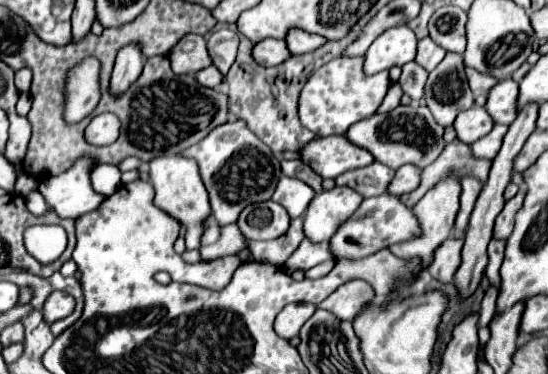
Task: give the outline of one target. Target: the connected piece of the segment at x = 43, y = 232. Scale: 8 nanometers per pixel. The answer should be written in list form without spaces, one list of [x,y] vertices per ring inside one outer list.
[[[29,226],[23,238],[27,252],[41,264],[55,262],[67,248],[67,234],[63,226]]]

